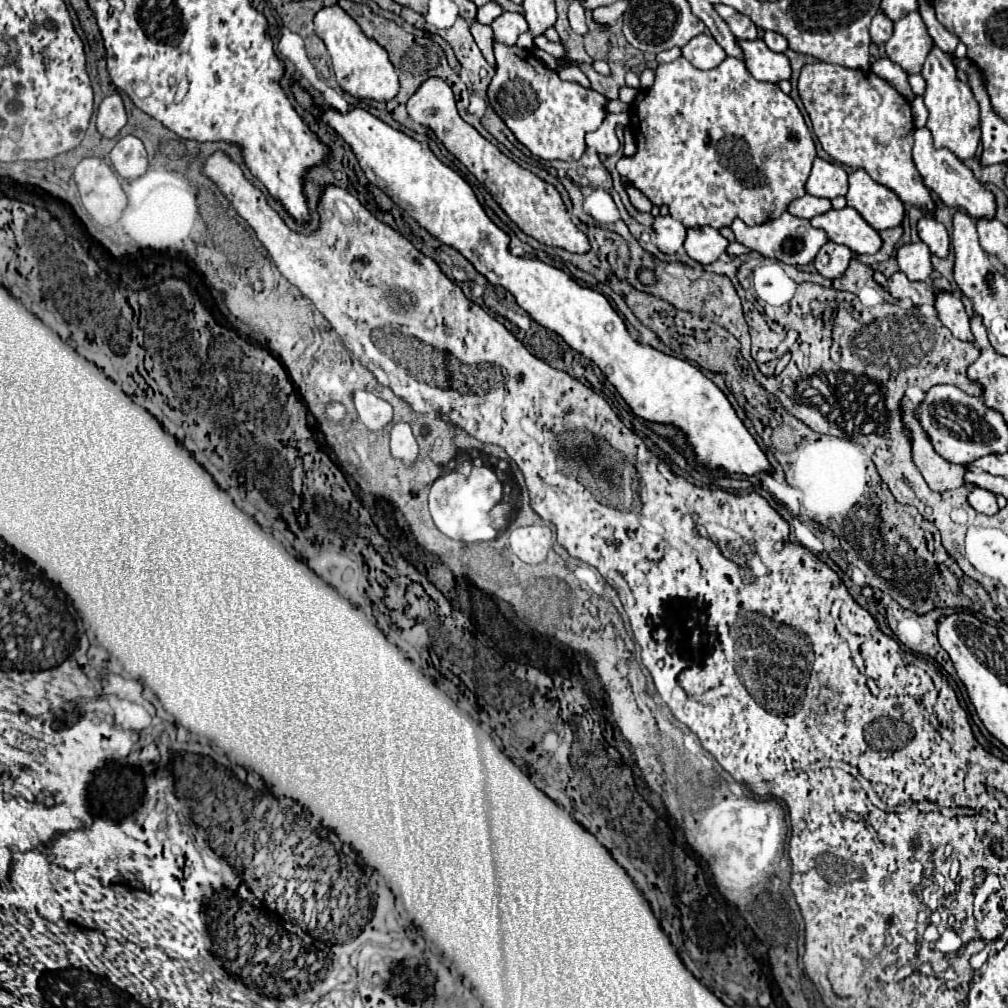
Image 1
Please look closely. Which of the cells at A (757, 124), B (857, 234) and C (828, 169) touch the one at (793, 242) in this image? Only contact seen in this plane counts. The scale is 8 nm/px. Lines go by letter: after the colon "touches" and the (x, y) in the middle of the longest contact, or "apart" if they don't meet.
A: touches (757, 224)
B: touches (820, 229)
C: apart

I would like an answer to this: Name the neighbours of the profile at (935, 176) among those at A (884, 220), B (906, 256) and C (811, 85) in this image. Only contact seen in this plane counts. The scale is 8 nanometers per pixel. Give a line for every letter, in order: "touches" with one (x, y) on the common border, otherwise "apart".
A: apart
B: apart
C: touches (915, 165)

